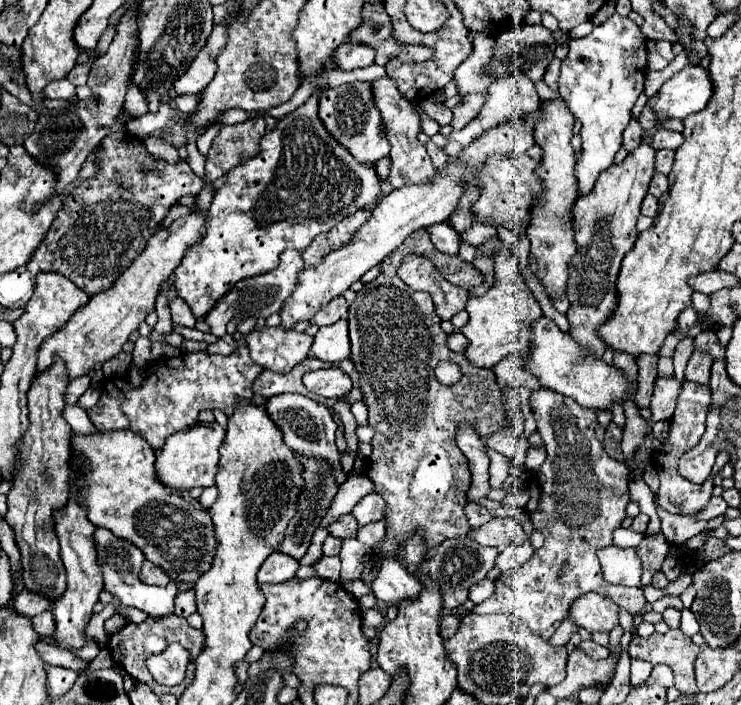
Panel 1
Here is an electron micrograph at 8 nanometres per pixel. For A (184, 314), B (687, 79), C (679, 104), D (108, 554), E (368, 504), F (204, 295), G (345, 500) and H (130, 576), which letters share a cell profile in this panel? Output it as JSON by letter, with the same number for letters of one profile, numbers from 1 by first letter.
{"A":1,"B":2,"C":2,"D":3,"E":4,"F":5,"G":6,"H":3}

